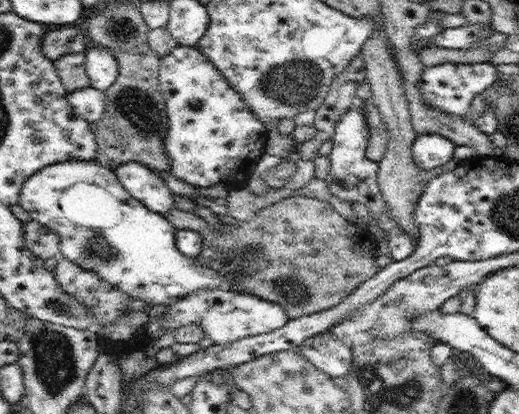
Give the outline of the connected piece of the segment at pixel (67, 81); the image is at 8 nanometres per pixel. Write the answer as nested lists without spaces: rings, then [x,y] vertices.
[[[86,48],[83,52],[74,52],[60,56],[54,61],[58,76],[64,88],[71,93],[90,85],[86,72]]]

